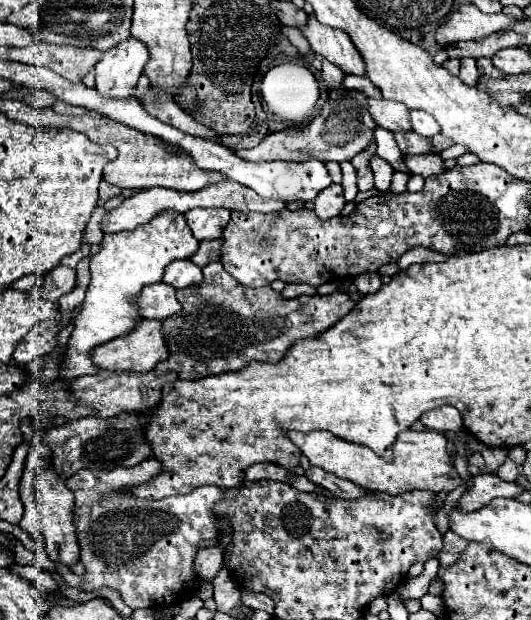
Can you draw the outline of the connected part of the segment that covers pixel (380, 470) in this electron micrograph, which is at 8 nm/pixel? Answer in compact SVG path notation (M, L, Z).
M287 431L285 433L299 449L301 453L311 461L311 465L317 465L337 477L343 477L347 481L353 481L359 487L371 489L371 491L385 491L389 495L401 495L413 489L431 489L435 493L439 491L453 491L461 479L457 471L451 471L449 463L453 457L447 453L447 439L443 433L437 431L403 431L393 443L393 459L387 461L379 457L375 451L371 451L365 445L357 445L345 439L333 437L329 431L311 431L311 433L299 433L299 431Z

